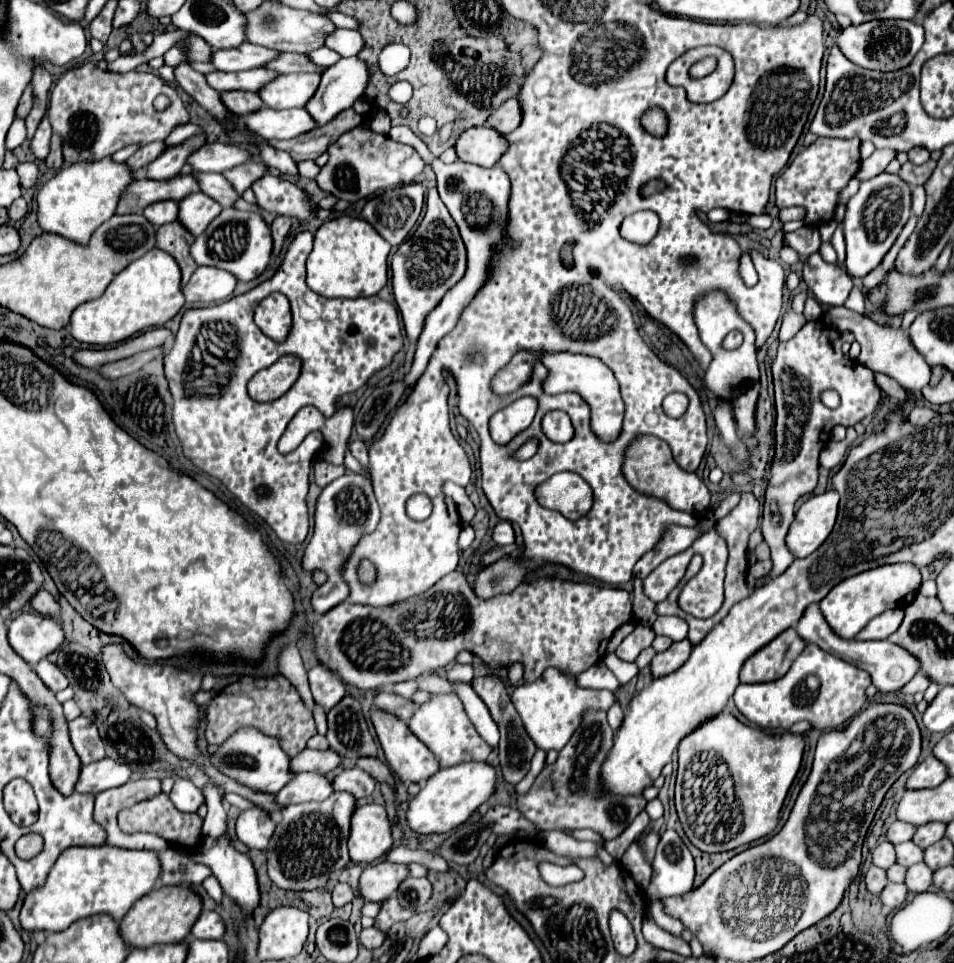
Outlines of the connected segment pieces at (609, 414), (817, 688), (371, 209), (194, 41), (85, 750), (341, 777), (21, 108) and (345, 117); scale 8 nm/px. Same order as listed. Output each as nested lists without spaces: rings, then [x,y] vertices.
[[[552,354],[546,356],[544,366],[548,366],[548,376],[542,384],[542,390],[548,395],[556,395],[563,392],[578,392],[582,398],[590,404],[591,429],[600,440],[616,440],[618,432],[622,432],[622,420],[624,420],[624,402],[618,390],[618,382],[606,364],[602,364],[598,358],[582,356],[582,354]]]
[[[808,644],[794,660],[786,676],[764,684],[740,684],[734,692],[736,708],[760,728],[790,728],[796,722],[810,722],[814,730],[834,730],[856,716],[866,704],[870,674],[824,650]]]
[[[420,182],[386,190],[362,208],[362,218],[366,218],[386,242],[400,246],[420,216],[424,192],[426,188]]]
[[[192,34],[192,36],[178,40],[176,44],[186,44],[186,48],[190,48],[190,62],[210,62],[212,48],[202,38]]]
[[[78,716],[76,720],[68,722],[68,732],[70,732],[70,742],[84,766],[102,760],[106,756],[98,728],[90,718]]]
[[[352,768],[352,770],[344,770],[340,772],[334,780],[332,780],[332,788],[336,792],[350,792],[356,800],[366,798],[372,794],[376,782],[370,774],[362,772],[360,768]]]
[[[28,84],[26,90],[24,90],[24,94],[22,94],[22,98],[20,98],[20,104],[18,104],[18,112],[16,112],[16,116],[26,118],[28,112],[32,110],[32,100],[34,100],[34,94],[32,94],[32,88],[30,88],[30,84]]]
[[[352,108],[342,110],[342,114],[334,116],[334,120],[324,126],[316,126],[310,132],[296,136],[294,140],[282,140],[282,150],[288,152],[294,158],[294,162],[314,160],[320,154],[324,154],[328,146],[334,144],[346,130],[352,130],[360,122],[362,116],[356,114]]]

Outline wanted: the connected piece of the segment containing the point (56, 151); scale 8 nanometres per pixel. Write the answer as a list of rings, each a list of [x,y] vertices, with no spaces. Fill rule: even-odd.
[[[54,132],[52,134],[52,150],[50,150],[48,158],[46,158],[46,164],[52,166],[52,168],[60,168],[62,162],[64,162],[62,160],[62,138]]]

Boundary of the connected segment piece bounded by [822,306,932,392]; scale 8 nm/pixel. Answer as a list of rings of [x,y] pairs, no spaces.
[[[844,306],[830,308],[828,312],[824,312],[822,320],[826,324],[832,324],[832,328],[836,328],[840,332],[850,330],[856,336],[858,344],[862,346],[858,362],[864,364],[864,366],[868,366],[874,372],[882,372],[882,374],[892,376],[908,392],[918,392],[918,390],[922,390],[930,382],[932,368],[926,364],[924,356],[920,356],[920,352],[914,348],[914,344],[910,344],[910,336],[908,336],[906,330],[892,328],[892,326],[880,326],[874,320],[866,318],[864,314],[858,314],[854,310],[844,308]]]

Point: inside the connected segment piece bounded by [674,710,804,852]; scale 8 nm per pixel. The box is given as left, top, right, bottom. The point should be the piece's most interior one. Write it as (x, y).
(763, 767)

